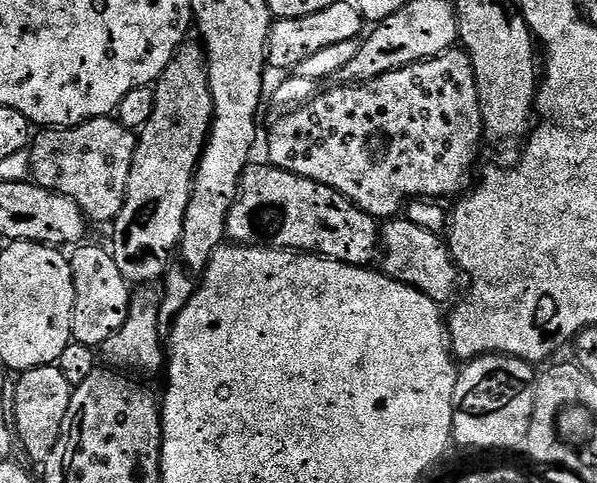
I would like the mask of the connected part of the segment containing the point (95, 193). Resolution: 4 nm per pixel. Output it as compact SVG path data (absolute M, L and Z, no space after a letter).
M112 116L67 128L44 128L39 133L30 142L31 177L36 185L69 197L93 223L115 223L128 199L137 135Z

